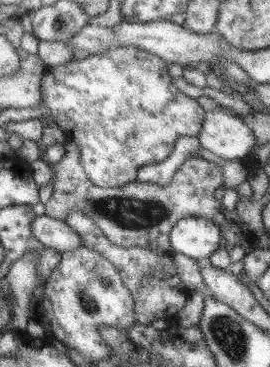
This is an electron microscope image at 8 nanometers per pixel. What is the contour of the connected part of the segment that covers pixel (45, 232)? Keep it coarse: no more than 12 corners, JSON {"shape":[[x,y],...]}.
{"shape":[[35,216],[31,231],[45,246],[65,252],[81,235],[65,221]]}

